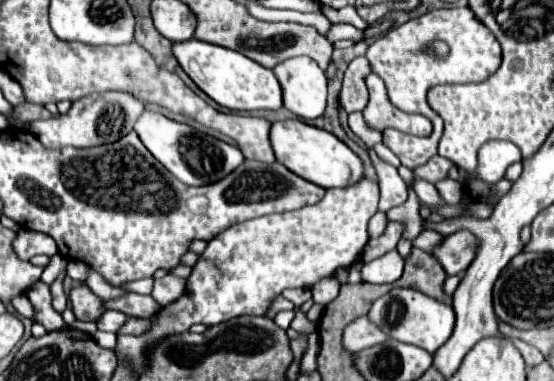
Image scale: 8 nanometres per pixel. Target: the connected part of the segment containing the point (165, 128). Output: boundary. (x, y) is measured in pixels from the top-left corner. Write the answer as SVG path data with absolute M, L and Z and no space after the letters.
M146 109L142 117L136 121L134 131L138 133L144 147L154 155L154 159L158 159L178 181L182 181L188 187L202 187L216 183L226 175L230 175L244 161L244 155L240 153L238 147L232 147L210 135L202 135L188 125L174 123L158 111Z

